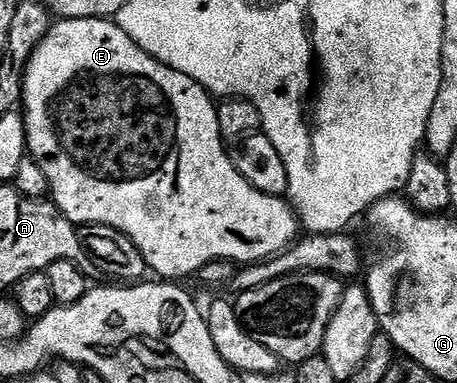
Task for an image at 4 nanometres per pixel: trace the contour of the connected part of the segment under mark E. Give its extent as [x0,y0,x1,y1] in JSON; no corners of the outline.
[22,18,302,282]

